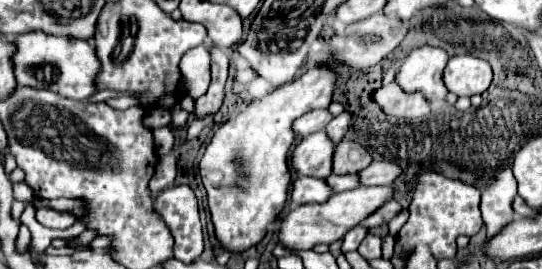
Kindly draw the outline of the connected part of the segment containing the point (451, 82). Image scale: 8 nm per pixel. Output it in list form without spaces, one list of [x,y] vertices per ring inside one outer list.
[[[471,55],[451,57],[443,73],[443,81],[447,83],[447,89],[457,93],[459,97],[461,95],[471,97],[487,91],[487,87],[491,85],[491,79],[493,79],[491,65]]]

